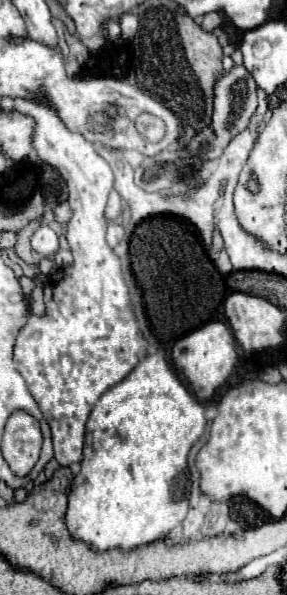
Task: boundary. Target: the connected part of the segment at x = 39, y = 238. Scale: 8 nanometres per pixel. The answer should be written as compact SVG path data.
M40 225L32 235L30 243L32 243L32 249L42 253L44 257L54 255L58 251L58 235L48 225Z

